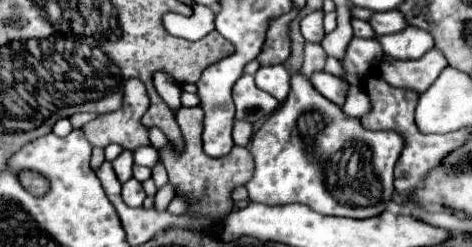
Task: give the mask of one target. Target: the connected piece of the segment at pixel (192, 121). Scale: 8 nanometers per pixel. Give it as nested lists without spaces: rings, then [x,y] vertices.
[[[181,107],[177,111],[175,119],[177,119],[177,125],[181,129],[185,145],[181,151],[167,145],[159,153],[161,163],[165,165],[165,169],[169,173],[169,183],[177,187],[179,195],[187,195],[191,199],[189,211],[209,213],[211,219],[221,219],[221,215],[225,217],[233,207],[233,199],[231,199],[233,187],[243,185],[251,179],[253,157],[247,151],[247,147],[239,147],[239,145],[233,145],[233,149],[225,157],[219,157],[219,159],[207,157],[203,153],[203,147],[201,147],[201,131],[203,131],[203,109],[201,107],[193,107],[193,109]]]

